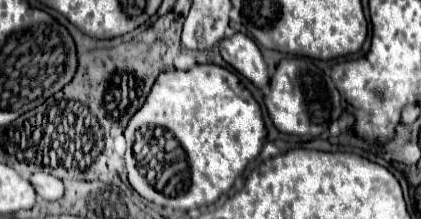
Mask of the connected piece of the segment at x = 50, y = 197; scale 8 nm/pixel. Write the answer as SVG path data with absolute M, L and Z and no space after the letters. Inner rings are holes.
M38 173L30 177L30 183L34 185L36 193L46 199L46 201L58 201L60 197L64 197L64 183L54 177L54 175L46 175L46 173Z

